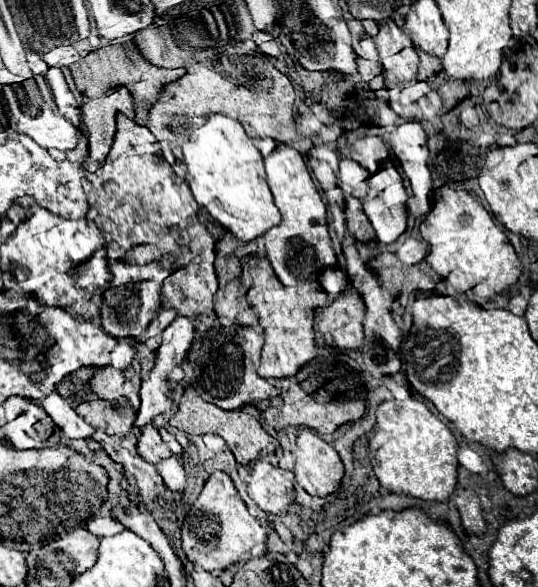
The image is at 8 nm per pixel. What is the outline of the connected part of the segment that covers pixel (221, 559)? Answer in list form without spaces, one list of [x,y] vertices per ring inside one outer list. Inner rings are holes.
[[[215,471],[197,501],[191,505],[183,527],[183,551],[187,559],[195,565],[201,565],[205,571],[223,571],[233,563],[239,563],[245,555],[263,548],[267,541],[267,529],[247,513],[245,501],[239,497],[231,477],[223,471]]]

